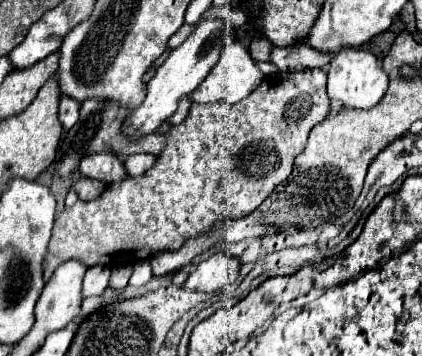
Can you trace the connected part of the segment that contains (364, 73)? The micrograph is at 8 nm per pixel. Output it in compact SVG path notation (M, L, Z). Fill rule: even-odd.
M340 49L332 61L328 71L328 97L340 101L346 109L370 109L374 107L386 93L388 77L384 75L378 59L364 49Z

